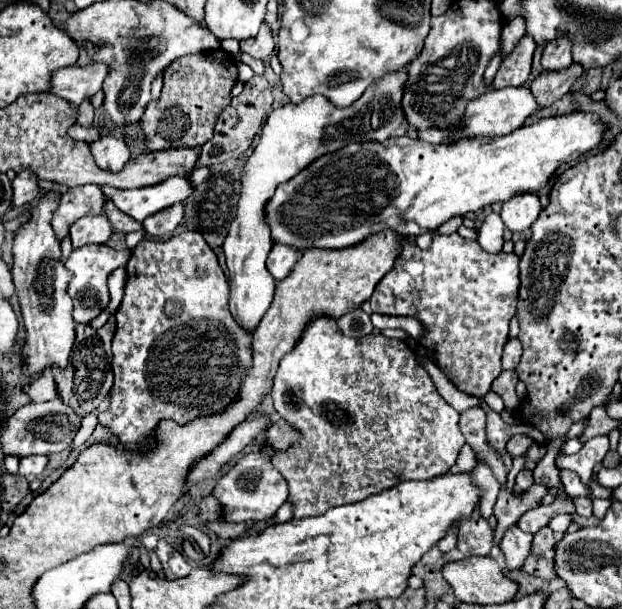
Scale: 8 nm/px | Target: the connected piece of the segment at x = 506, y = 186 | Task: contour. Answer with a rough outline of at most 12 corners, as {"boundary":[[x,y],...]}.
{"boundary":[[571,112],[451,146],[399,136],[277,186],[275,244],[341,250],[541,190],[599,148]]}

